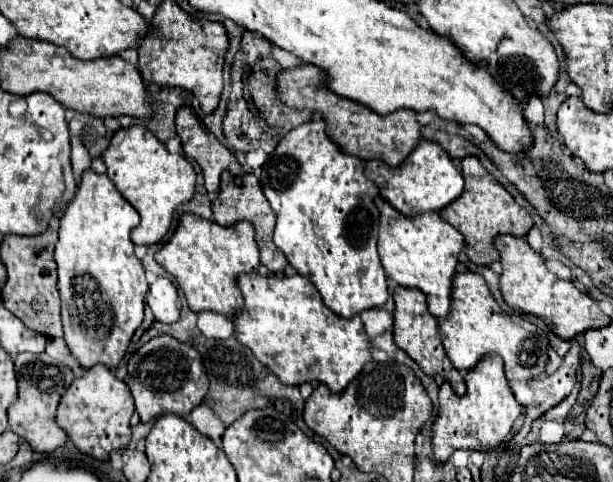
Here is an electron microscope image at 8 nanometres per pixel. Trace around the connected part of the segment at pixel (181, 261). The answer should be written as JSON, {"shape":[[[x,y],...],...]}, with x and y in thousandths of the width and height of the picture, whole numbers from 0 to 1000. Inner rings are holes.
{"shape":[[[300,444],[287,485],[254,523],[254,544],[264,548],[300,602],[313,647],[346,643],[365,656],[385,656],[398,639],[385,577],[395,564],[418,564],[424,552],[414,473],[408,461],[385,461],[382,469],[359,469],[316,444]]]}

